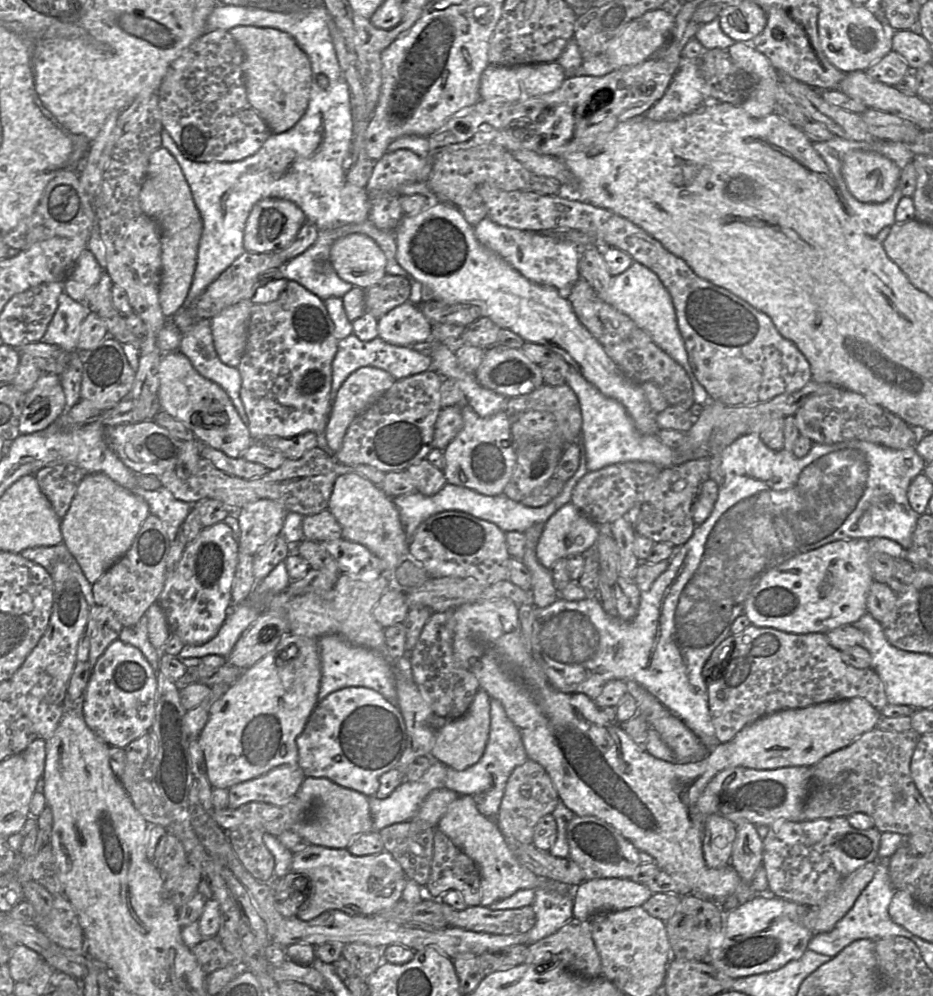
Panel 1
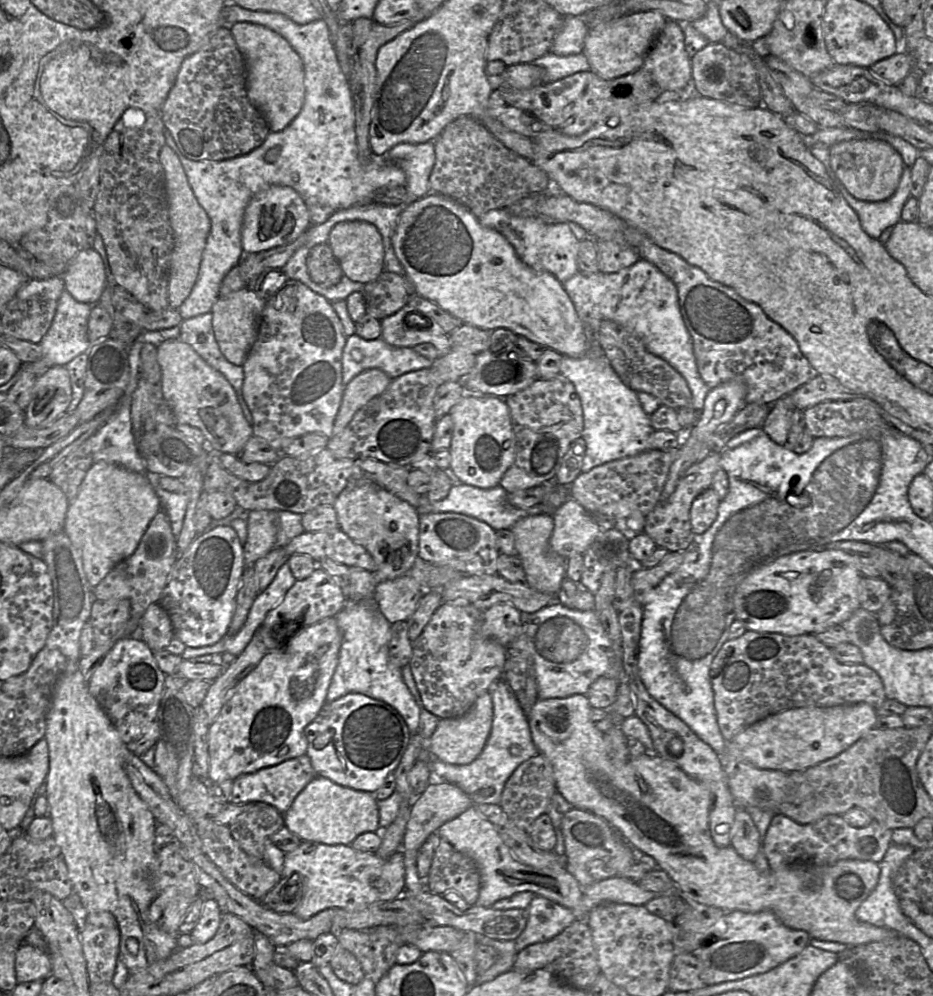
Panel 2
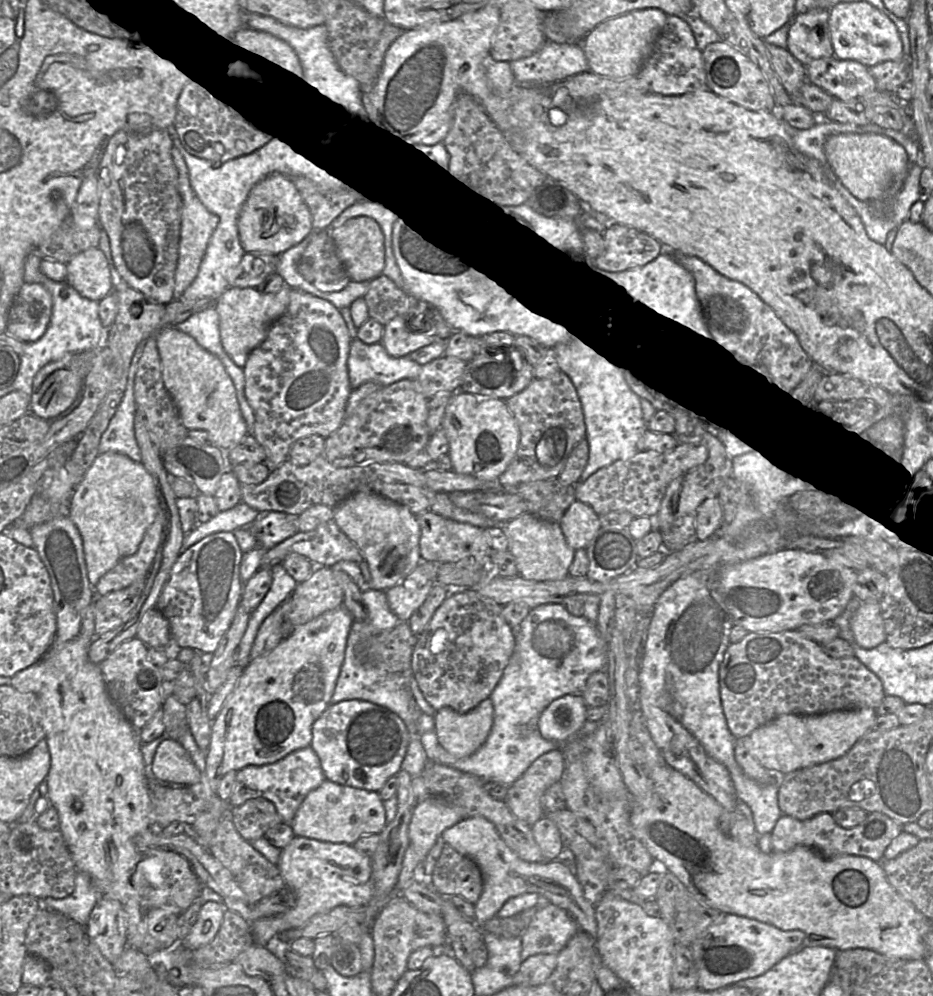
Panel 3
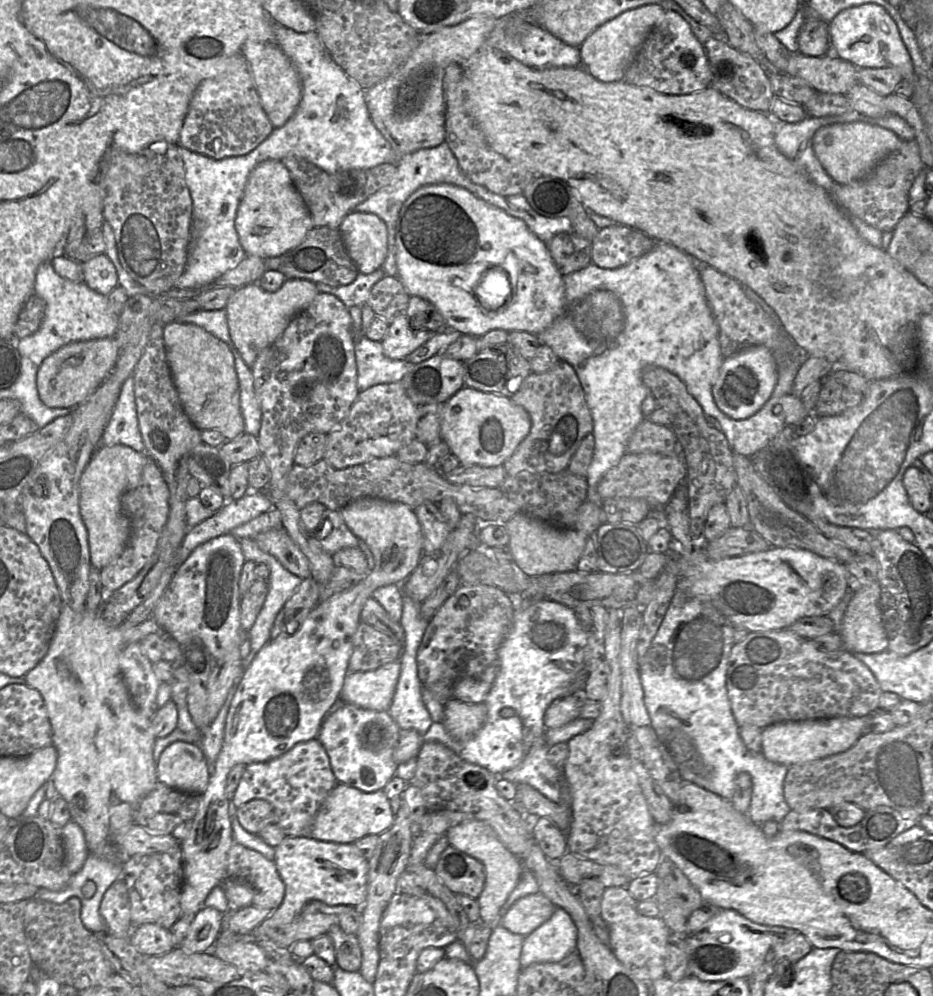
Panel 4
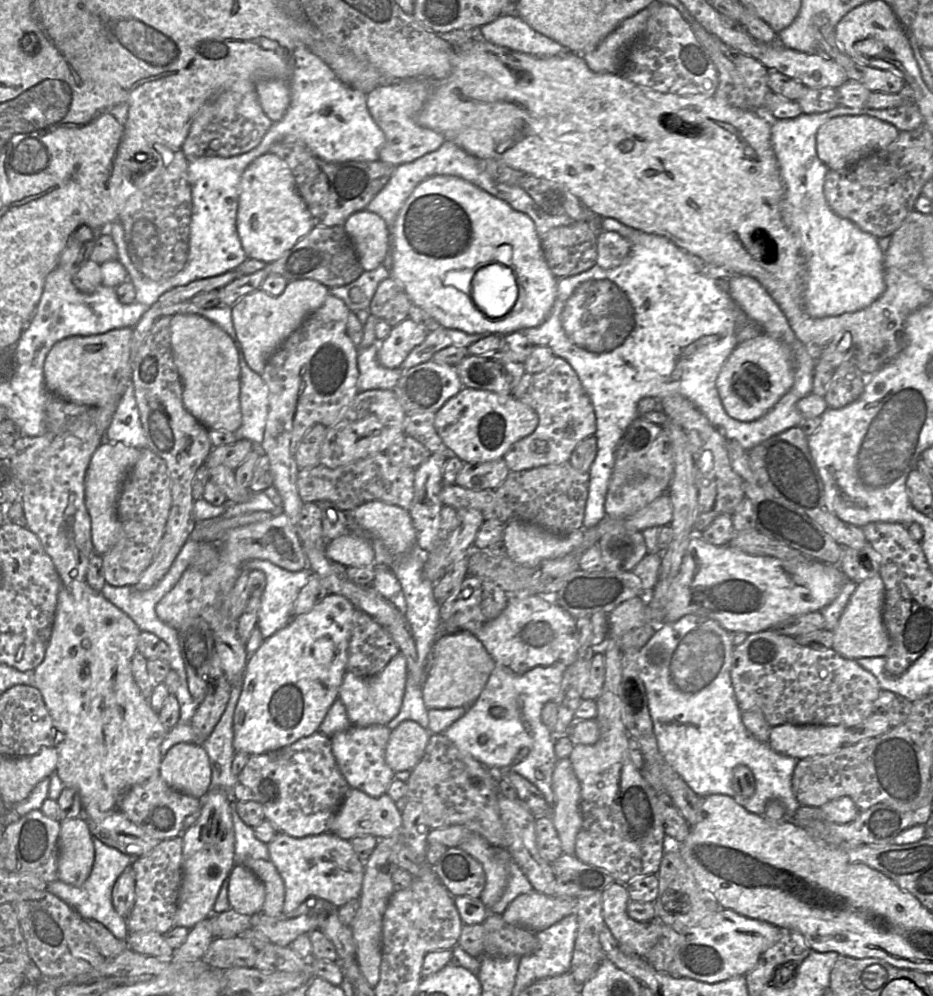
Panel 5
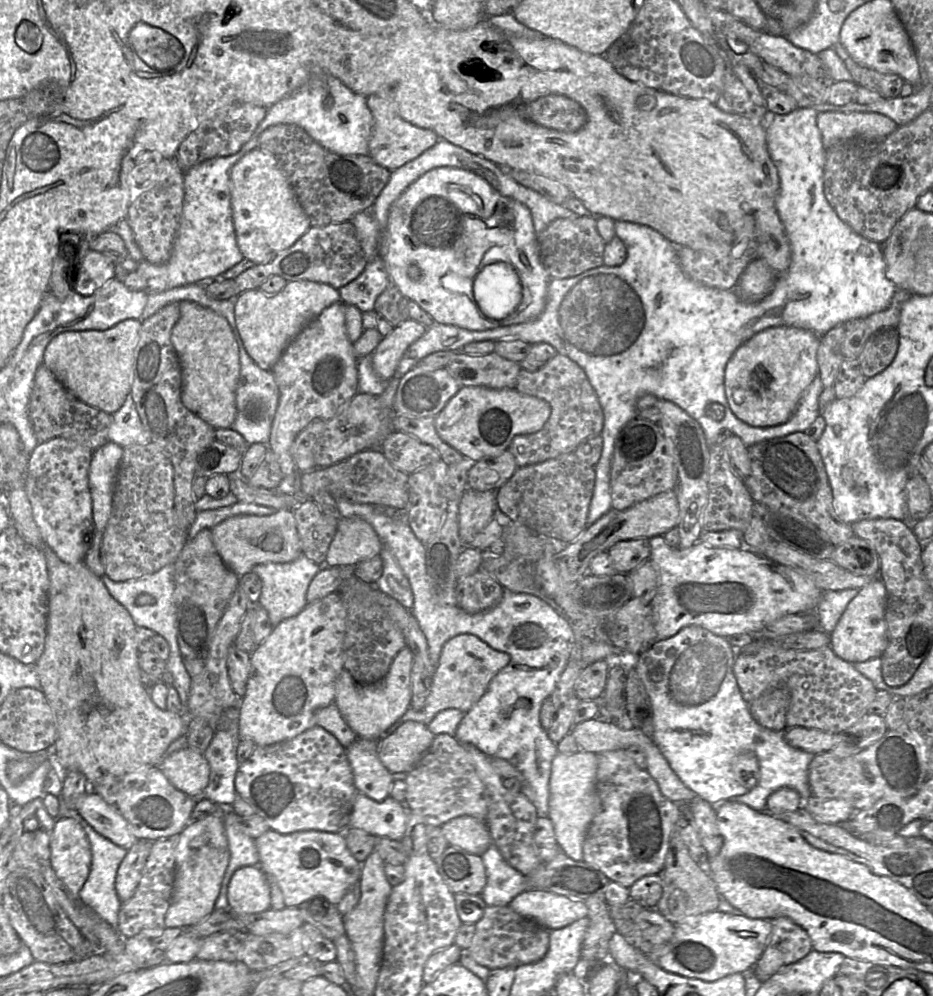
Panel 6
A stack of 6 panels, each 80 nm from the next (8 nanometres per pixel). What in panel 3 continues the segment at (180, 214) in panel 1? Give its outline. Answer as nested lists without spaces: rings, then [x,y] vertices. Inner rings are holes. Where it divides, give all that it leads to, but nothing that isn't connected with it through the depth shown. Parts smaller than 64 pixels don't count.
[[[174,146],[171,150],[171,155],[179,173],[178,189],[182,198],[179,256],[174,285],[174,299],[181,299],[183,293],[195,280],[199,272],[209,240],[218,225],[219,218],[215,214],[209,212],[195,194],[190,184],[186,163],[180,152]]]

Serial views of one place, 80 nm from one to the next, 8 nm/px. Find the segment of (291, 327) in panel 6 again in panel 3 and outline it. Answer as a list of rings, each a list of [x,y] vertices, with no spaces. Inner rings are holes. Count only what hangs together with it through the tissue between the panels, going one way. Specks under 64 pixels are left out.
[[[284,285],[276,293],[261,293],[252,287],[229,287],[216,301],[220,339],[225,352],[244,368],[250,353],[267,337],[272,324],[287,310],[292,288]]]

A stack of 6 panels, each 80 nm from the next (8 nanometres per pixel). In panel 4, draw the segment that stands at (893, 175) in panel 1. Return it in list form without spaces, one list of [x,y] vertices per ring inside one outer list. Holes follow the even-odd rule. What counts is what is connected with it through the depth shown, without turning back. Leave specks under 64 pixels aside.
[[[850,122],[820,128],[813,138],[813,150],[831,179],[837,184],[846,185],[866,177],[901,143],[902,140],[891,130],[863,122]]]

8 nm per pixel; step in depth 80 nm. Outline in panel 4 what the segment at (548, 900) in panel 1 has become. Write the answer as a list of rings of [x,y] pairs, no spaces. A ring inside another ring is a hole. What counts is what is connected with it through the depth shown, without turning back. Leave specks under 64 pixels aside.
[[[556,907],[548,921],[524,937],[521,970],[535,963],[556,963],[576,950],[577,928],[570,915]]]

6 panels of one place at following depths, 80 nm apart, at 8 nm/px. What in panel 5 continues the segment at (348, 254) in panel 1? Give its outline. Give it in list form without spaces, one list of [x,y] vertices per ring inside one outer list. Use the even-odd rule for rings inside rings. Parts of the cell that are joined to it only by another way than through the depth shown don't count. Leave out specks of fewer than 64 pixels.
[[[367,210],[355,212],[345,221],[343,228],[353,244],[364,271],[372,271],[383,263],[389,250],[390,235],[385,221],[379,215]]]

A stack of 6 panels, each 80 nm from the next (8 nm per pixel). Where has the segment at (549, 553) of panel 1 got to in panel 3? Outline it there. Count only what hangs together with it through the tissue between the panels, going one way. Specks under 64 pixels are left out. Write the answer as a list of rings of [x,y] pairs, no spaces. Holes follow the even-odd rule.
[[[574,501],[559,521],[567,544],[575,551],[587,548],[602,527],[599,516],[587,504]]]

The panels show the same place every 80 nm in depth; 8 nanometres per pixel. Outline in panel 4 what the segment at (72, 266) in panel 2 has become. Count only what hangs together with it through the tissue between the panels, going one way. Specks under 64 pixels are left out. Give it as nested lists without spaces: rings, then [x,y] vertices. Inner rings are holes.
[[[106,254],[82,263],[82,270],[83,282],[100,294],[108,296],[119,285],[116,268]]]

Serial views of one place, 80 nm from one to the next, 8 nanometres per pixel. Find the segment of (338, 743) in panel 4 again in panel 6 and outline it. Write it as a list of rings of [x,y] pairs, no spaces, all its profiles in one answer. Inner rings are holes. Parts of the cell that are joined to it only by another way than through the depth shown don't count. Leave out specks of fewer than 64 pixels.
[[[358,737],[346,747],[346,755],[359,793],[376,802],[389,797],[394,779],[379,760],[378,740]]]

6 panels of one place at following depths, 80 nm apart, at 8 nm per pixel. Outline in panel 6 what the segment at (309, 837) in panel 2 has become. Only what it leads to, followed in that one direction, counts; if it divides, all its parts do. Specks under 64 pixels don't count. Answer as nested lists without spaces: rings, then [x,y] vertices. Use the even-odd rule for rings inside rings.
[[[358,793],[350,815],[349,828],[362,830],[375,837],[402,841],[408,821],[408,809],[391,797],[376,802]]]

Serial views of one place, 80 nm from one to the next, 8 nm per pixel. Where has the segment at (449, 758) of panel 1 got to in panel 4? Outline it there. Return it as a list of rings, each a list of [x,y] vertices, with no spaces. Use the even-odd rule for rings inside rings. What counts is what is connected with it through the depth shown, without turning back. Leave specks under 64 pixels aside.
[[[454,698],[444,704],[441,723],[454,739],[464,741],[475,735],[487,718],[485,703],[467,703]]]

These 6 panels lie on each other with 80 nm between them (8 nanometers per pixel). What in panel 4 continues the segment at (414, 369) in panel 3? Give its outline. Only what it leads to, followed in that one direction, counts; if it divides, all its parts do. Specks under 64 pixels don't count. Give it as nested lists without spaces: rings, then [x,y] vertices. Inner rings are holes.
[[[364,336],[356,339],[354,350],[357,367],[357,387],[359,392],[377,384],[399,382],[414,365],[407,359],[388,358],[383,353],[381,341],[370,340]]]

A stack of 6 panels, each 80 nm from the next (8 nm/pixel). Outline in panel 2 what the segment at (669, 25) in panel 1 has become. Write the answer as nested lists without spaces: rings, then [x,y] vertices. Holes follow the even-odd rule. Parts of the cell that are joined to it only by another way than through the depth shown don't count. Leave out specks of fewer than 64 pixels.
[[[657,11],[632,13],[612,19],[593,29],[588,29],[583,54],[590,71],[603,79],[614,79],[640,69],[654,40],[663,30],[668,19]]]

